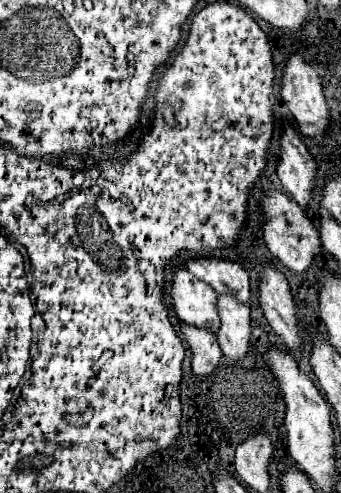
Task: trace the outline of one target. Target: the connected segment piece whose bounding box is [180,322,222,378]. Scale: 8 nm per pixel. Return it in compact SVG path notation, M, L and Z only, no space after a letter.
M180 322L180 330L188 350L192 352L192 372L200 378L206 378L216 370L216 364L222 362L222 352L216 344L216 336L186 322Z

